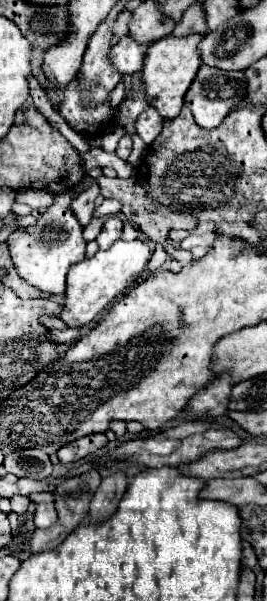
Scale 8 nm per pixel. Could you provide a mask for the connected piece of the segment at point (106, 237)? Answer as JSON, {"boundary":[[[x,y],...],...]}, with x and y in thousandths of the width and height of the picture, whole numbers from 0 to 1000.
{"boundary":[[[438,358],[401,361],[393,371],[386,371],[386,378],[378,378],[378,388],[356,398],[371,404],[371,414],[401,414],[416,408],[416,401],[449,398],[453,384],[461,384],[461,368]]]}

